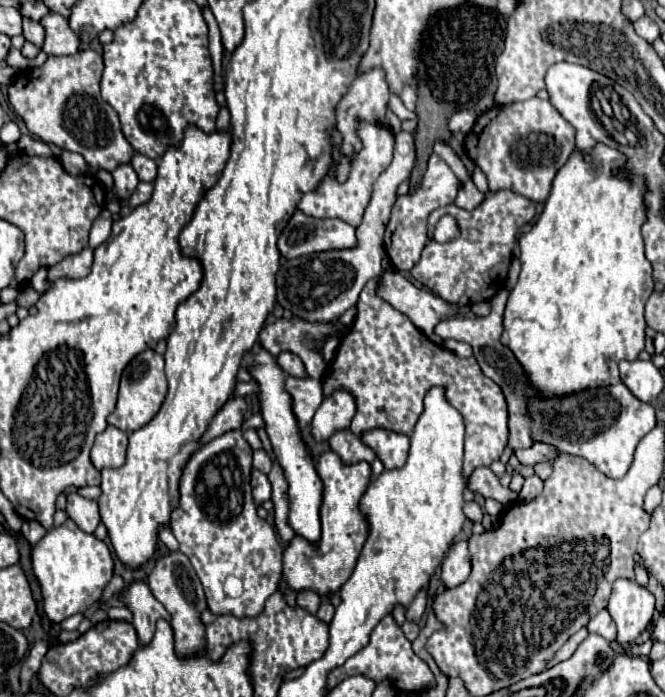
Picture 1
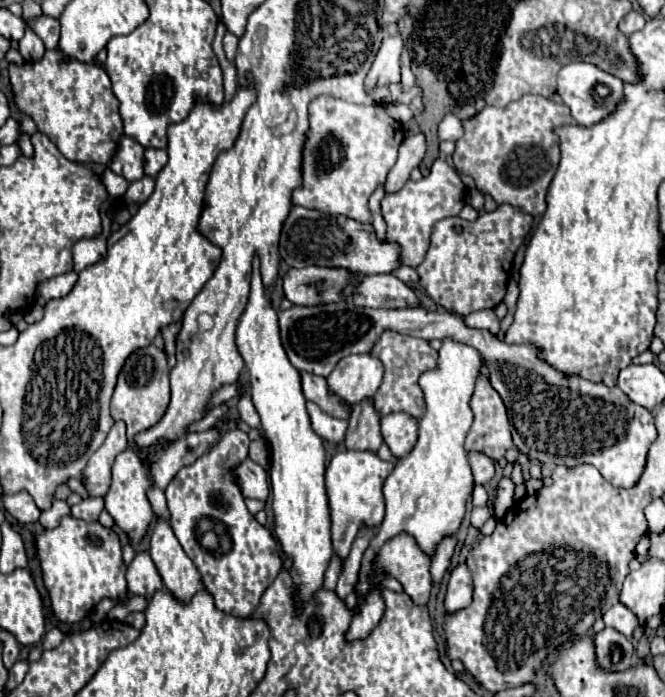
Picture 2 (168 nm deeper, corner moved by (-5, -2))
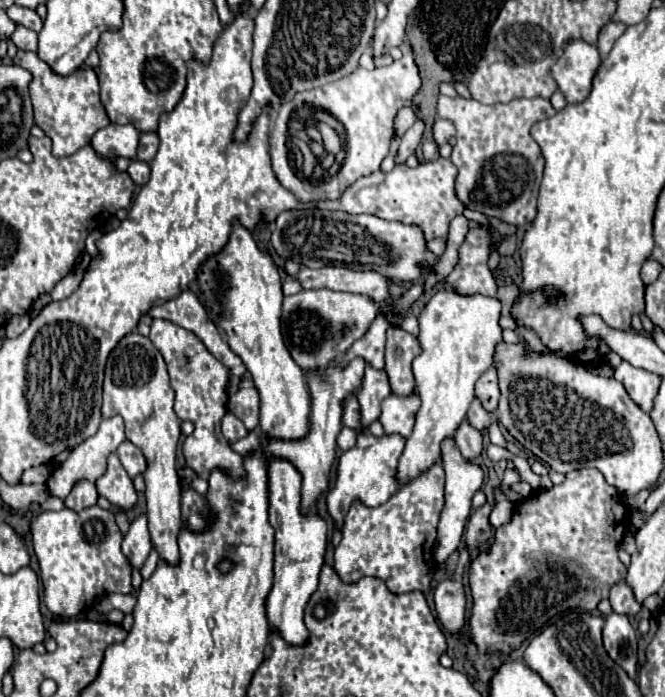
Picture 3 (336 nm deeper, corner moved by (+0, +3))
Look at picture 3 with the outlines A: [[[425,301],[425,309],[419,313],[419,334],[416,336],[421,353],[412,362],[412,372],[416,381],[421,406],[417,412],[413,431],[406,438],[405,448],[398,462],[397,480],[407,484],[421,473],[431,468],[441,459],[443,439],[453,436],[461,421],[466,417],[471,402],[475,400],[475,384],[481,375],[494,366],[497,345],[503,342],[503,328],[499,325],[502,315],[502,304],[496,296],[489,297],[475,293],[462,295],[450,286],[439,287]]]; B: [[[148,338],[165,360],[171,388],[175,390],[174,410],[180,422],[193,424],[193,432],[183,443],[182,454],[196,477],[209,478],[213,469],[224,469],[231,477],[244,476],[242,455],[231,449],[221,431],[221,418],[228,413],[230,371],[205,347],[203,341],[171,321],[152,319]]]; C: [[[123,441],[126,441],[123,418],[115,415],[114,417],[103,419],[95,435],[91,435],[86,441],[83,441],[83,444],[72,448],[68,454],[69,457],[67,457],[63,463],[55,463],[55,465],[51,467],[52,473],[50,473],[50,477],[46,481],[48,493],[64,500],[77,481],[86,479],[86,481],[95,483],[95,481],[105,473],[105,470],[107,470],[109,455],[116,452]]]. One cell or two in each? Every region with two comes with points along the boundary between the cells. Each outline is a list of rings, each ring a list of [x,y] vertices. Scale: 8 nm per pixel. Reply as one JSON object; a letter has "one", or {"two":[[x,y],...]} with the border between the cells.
{"A":"one","B":"one","C":"one"}

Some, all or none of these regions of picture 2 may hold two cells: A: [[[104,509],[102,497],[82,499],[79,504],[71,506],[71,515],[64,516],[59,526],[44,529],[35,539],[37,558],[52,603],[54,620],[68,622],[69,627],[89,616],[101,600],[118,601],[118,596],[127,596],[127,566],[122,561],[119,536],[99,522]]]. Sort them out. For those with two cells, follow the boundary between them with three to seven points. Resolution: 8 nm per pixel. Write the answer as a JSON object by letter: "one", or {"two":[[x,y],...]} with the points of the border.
{"A":{"two":[[71,514],[73,517],[85,521],[98,521]]}}

